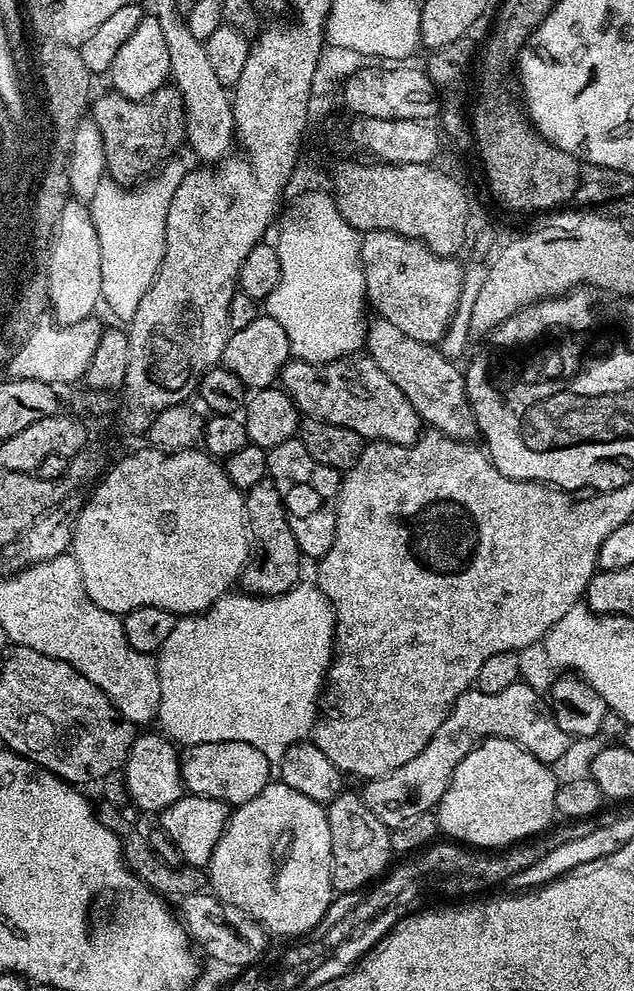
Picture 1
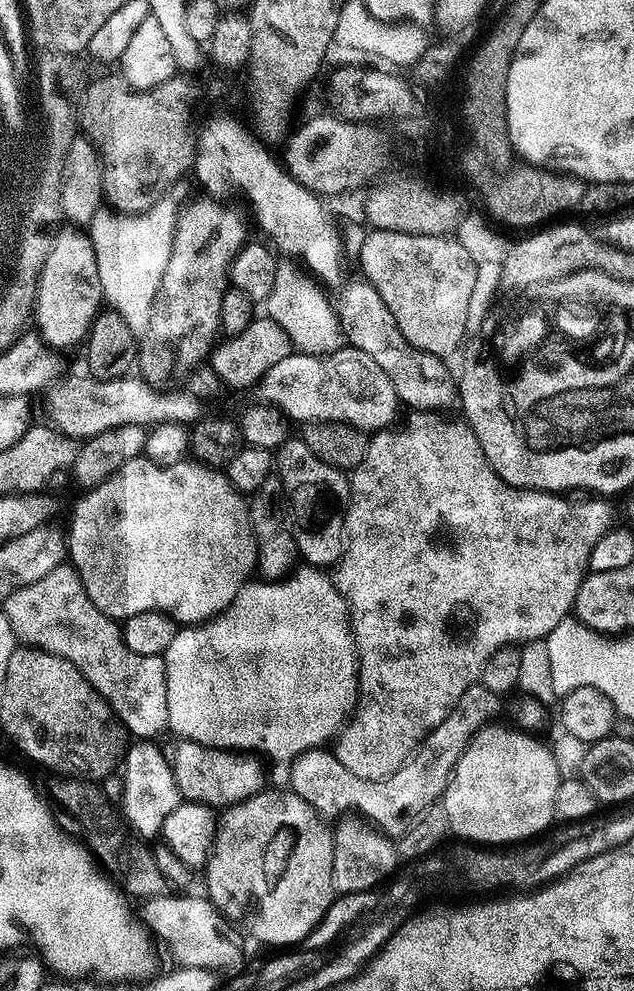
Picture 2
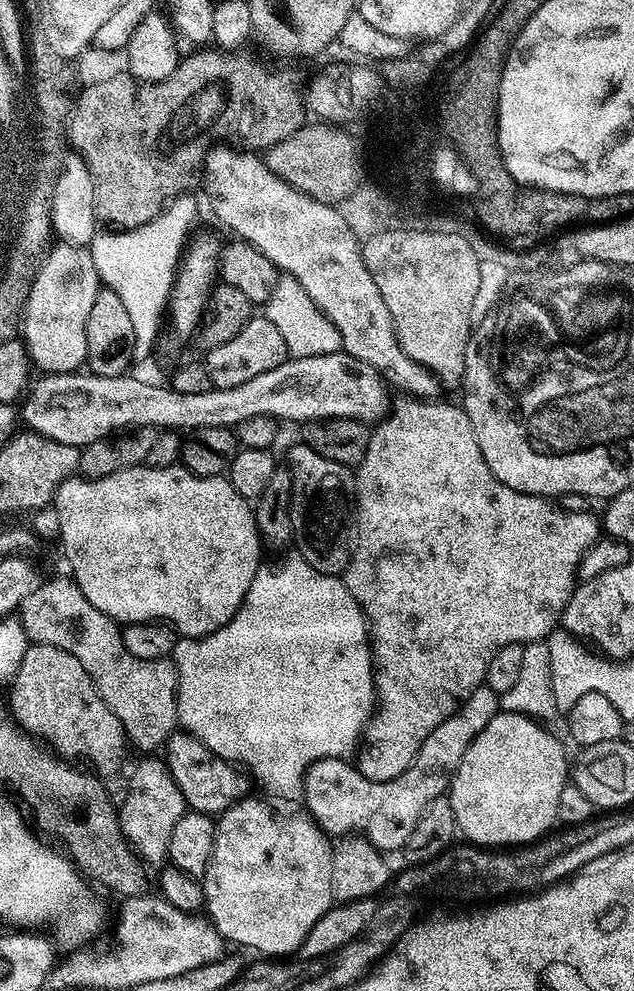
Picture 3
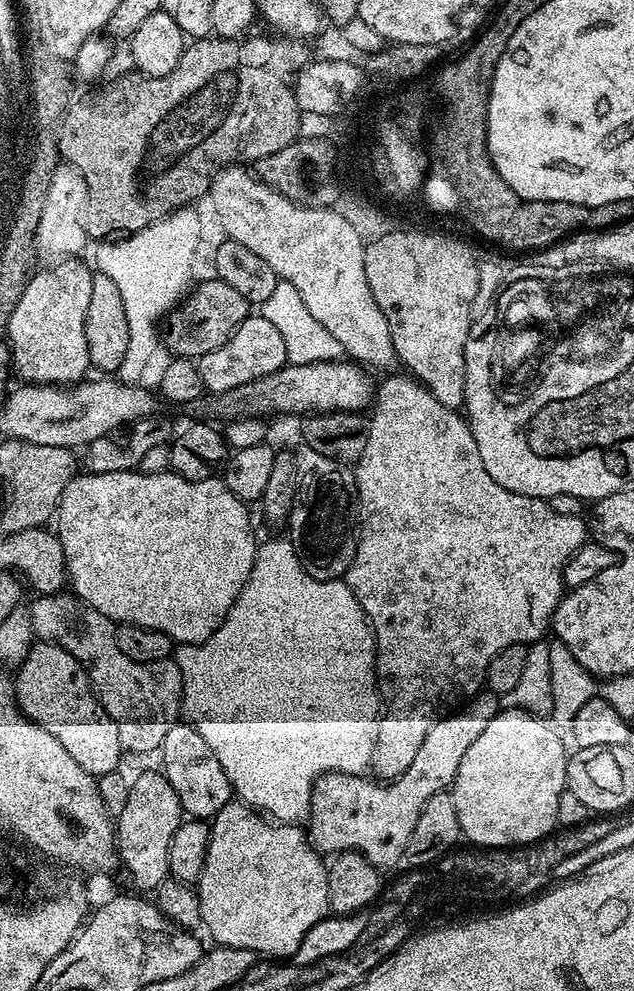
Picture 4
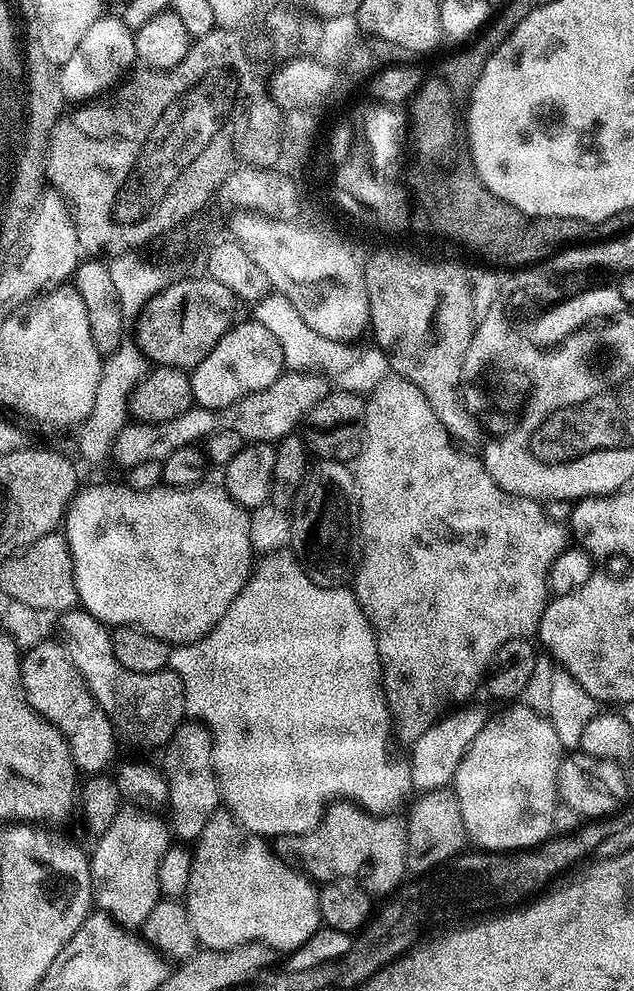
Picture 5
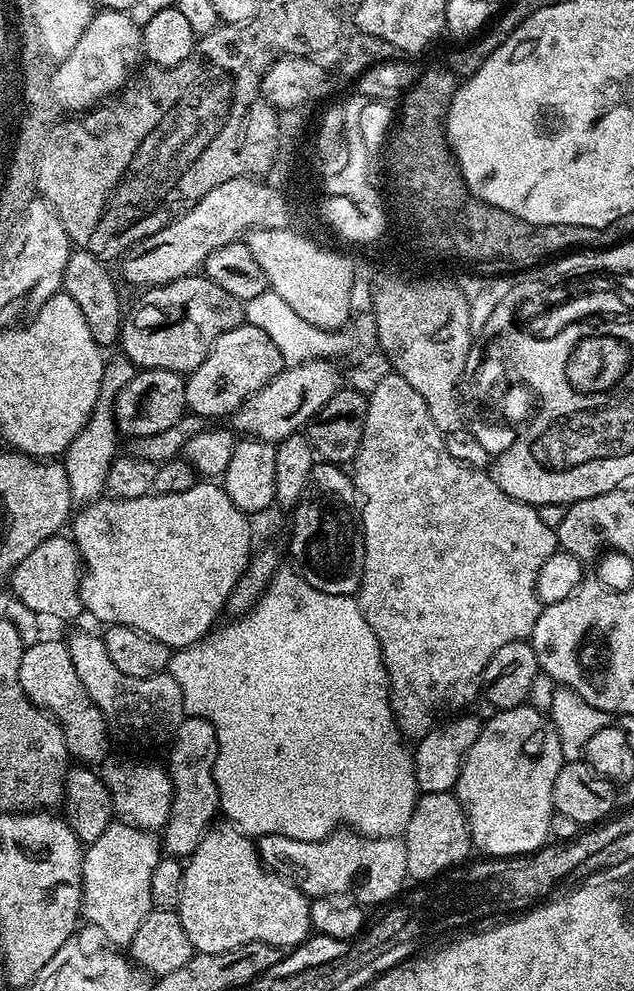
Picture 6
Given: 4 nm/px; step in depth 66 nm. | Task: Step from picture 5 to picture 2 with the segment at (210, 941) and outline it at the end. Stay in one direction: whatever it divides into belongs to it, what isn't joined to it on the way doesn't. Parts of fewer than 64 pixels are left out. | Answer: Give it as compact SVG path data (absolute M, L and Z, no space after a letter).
M265 790L240 804L233 804L218 820L216 841L212 844L212 855L206 865L206 896L229 921L240 920L244 916L249 930L262 943L299 945L315 930L334 899L332 828L324 824L327 824L325 817L291 790Z

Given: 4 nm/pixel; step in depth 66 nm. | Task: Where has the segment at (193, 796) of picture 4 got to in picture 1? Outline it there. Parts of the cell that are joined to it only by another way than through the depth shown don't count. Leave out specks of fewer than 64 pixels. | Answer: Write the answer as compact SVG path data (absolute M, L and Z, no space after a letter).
M202 742L190 744L183 749L180 756L180 779L185 789L193 796L214 798L229 806L239 806L250 802L273 779L273 761L258 750L258 746L250 746L250 742Z

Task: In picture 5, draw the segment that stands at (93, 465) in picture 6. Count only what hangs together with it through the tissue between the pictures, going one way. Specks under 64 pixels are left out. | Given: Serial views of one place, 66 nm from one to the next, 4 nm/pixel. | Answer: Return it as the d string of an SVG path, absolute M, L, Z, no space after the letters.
M139 346L128 347L120 347L113 356L107 357L103 361L98 382L98 394L94 394L92 412L79 425L80 452L88 460L102 460L107 454L109 457L118 437L124 431L124 425L130 420L128 397L132 395L132 391L149 371L150 361L144 355L143 349Z

